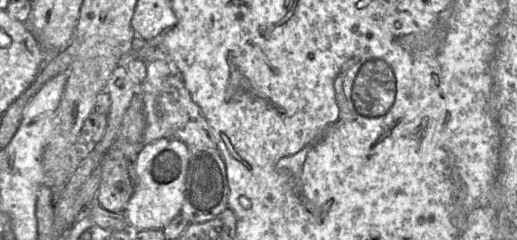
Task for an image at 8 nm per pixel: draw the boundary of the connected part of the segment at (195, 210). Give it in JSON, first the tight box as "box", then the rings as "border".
{"box":[181,147,229,224],"border":[[[189,147],[185,178],[185,195],[181,213],[190,224],[212,220],[228,208],[229,186],[226,168],[218,149],[197,149]]]}

